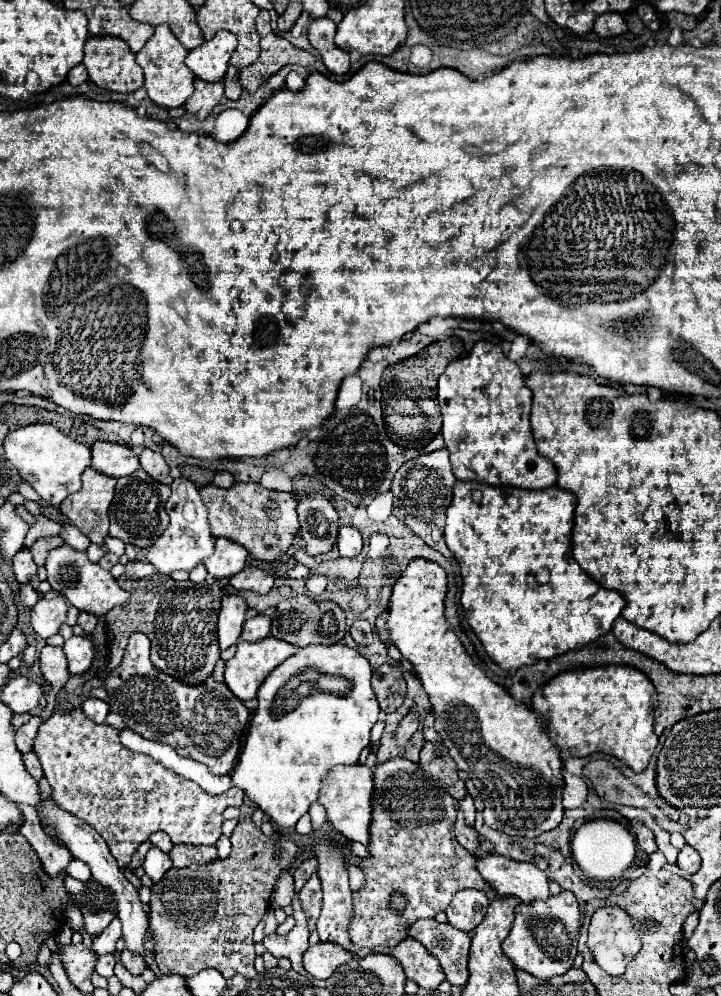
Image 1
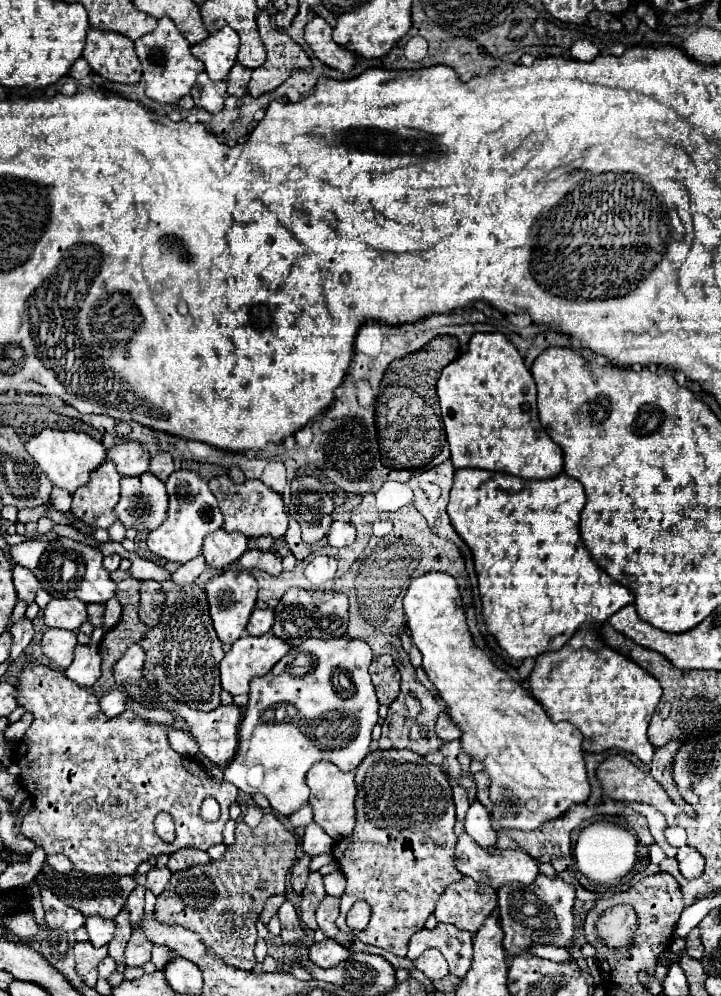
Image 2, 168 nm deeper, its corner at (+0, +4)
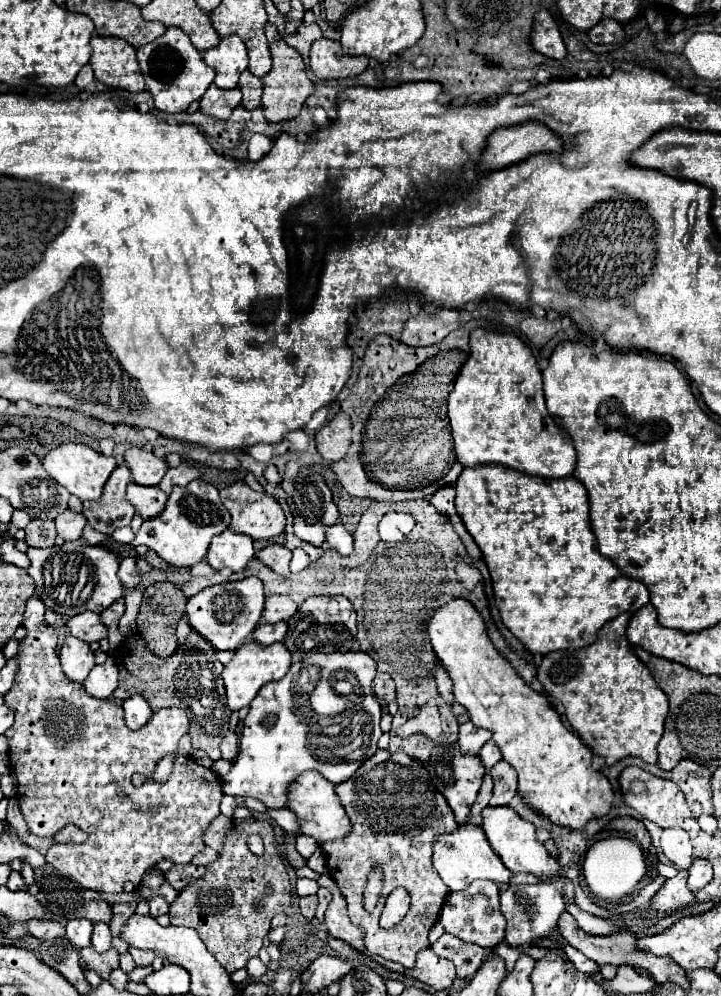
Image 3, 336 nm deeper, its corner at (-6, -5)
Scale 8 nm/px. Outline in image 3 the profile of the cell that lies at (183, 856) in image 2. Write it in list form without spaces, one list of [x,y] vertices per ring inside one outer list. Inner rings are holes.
[[[188,863],[188,865],[174,865],[170,871],[166,871],[166,881],[176,889],[182,891],[182,887],[190,885],[192,881],[200,879],[206,873],[204,867]]]

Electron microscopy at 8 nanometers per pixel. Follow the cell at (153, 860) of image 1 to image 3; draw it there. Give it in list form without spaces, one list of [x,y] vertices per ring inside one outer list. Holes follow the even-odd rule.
[[[154,897],[148,903],[150,903],[150,917],[158,917],[158,915],[168,913],[168,903],[164,897]]]

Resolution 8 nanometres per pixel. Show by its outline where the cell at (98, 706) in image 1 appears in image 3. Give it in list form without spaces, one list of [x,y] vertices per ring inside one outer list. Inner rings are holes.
[[[134,695],[124,701],[124,713],[126,713],[126,725],[130,729],[144,727],[150,721],[150,717],[154,715],[150,703],[140,695]]]

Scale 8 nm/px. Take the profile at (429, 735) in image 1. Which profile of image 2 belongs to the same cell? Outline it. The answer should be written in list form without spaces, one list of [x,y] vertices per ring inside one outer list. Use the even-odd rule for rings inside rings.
[[[440,712],[440,716],[438,716],[438,720],[436,720],[436,724],[434,724],[434,732],[436,732],[436,736],[438,738],[442,738],[442,740],[458,740],[460,738],[460,730],[458,728],[454,728],[452,726],[452,722],[448,720],[448,716],[446,716],[446,712]]]

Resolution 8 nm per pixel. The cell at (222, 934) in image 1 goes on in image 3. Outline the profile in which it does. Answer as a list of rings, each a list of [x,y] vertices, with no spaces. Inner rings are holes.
[[[234,821],[232,829],[226,833],[224,837],[224,849],[218,853],[220,857],[206,865],[206,875],[198,881],[194,881],[194,885],[188,885],[182,893],[178,893],[176,901],[170,905],[170,923],[172,925],[184,925],[184,927],[192,927],[198,931],[202,943],[208,947],[208,951],[216,957],[216,961],[228,971],[236,971],[246,967],[250,957],[256,957],[258,951],[262,949],[262,941],[270,931],[270,921],[276,913],[286,913],[290,907],[290,879],[288,879],[288,871],[284,865],[284,857],[276,845],[276,837],[274,837],[274,829],[268,821]],[[248,835],[260,835],[264,839],[263,855],[256,857],[250,853],[246,839]],[[266,887],[270,887],[274,893],[266,895]],[[264,899],[264,909],[262,911],[254,911],[254,901]]]

